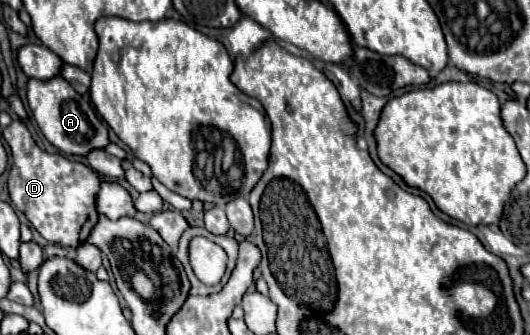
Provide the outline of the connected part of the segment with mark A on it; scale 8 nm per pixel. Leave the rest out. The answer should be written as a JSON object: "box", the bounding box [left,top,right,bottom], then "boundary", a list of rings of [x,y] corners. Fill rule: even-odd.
{"box":[27,76,109,156],"boundary":[[[55,76],[53,80],[29,80],[27,84],[27,100],[29,108],[43,132],[43,136],[61,152],[71,154],[71,156],[81,156],[89,154],[89,150],[99,150],[109,146],[109,128],[103,124],[99,114],[95,112],[93,104],[85,100],[81,94],[77,94],[65,78]]]}

